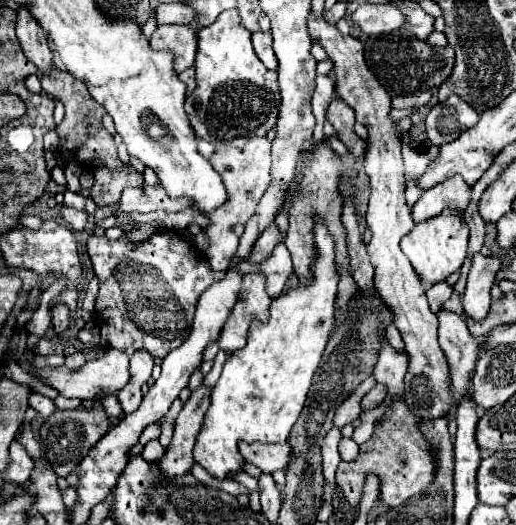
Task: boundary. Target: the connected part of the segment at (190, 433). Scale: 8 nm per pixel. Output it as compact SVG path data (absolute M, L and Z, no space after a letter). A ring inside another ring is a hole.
M201 385L193 391L191 399L183 405L177 421L175 421L175 431L171 445L167 447L167 453L159 461L159 467L165 475L175 477L175 475L185 475L193 467L193 445L197 439L197 433L201 429L205 411L209 407L211 399L211 387Z

